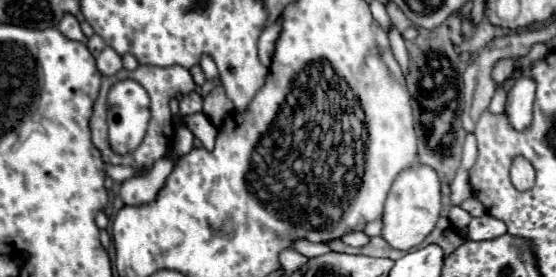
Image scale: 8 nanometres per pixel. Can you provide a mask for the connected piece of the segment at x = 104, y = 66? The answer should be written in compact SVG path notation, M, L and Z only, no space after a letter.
M106 47L98 57L96 57L96 67L102 75L114 75L116 71L122 69L122 57L112 51L112 47Z

